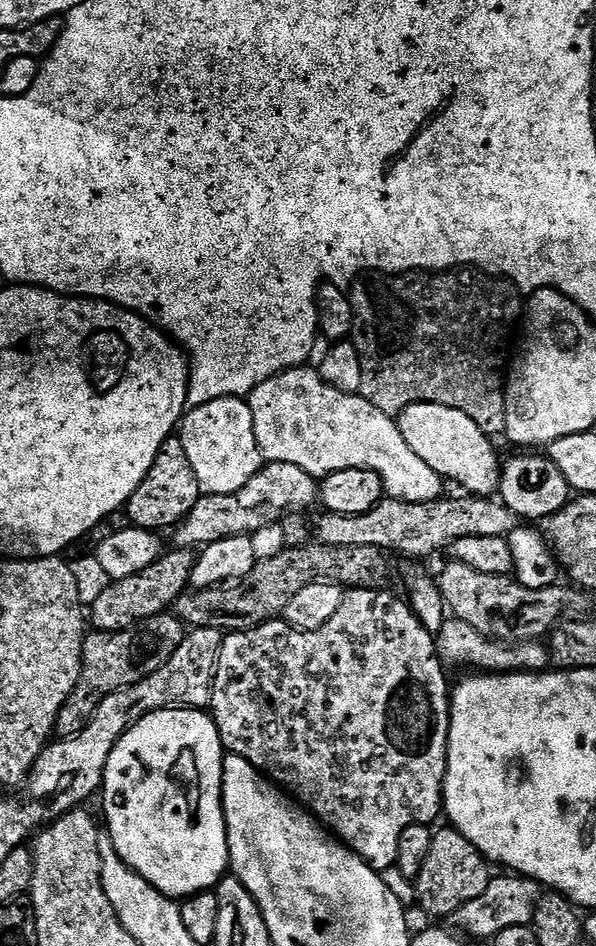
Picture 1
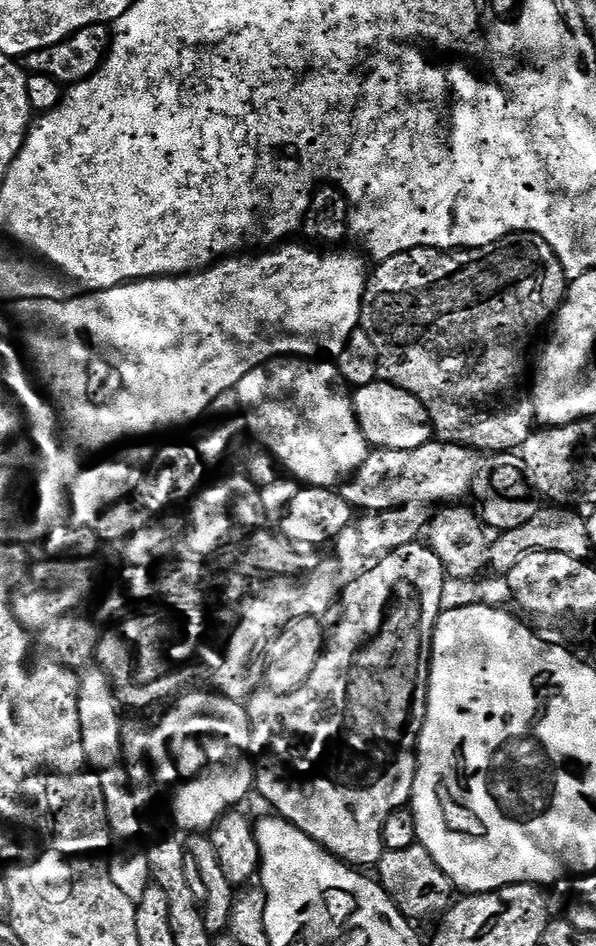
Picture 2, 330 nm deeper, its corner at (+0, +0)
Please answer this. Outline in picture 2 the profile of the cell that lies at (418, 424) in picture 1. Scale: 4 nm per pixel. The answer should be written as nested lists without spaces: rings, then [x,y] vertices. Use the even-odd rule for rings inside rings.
[[[377,382],[355,389],[352,405],[358,426],[376,450],[418,450],[433,439],[432,423],[418,398],[393,384]]]

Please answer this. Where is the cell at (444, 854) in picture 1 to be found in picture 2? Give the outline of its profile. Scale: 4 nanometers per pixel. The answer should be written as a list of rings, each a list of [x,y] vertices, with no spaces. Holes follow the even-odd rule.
[[[418,842],[414,846],[406,846],[406,850],[387,850],[379,862],[378,883],[390,894],[390,898],[400,907],[400,912],[407,920],[419,922],[431,916],[443,917],[454,903],[454,885],[452,879],[444,873],[430,858],[430,854]]]

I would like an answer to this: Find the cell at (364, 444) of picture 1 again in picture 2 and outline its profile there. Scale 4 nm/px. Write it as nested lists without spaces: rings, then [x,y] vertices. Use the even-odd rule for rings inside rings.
[[[281,358],[279,360],[269,360],[267,364],[260,364],[254,370],[250,370],[250,374],[246,374],[246,378],[242,378],[242,382],[238,382],[238,386],[234,391],[237,398],[240,399],[243,419],[244,416],[248,419],[249,430],[260,439],[259,447],[265,452],[272,453],[272,455],[276,457],[276,461],[280,463],[281,469],[283,469],[291,479],[299,482],[301,485],[310,488],[335,489],[337,486],[343,485],[345,481],[353,476],[362,466],[362,462],[366,462],[370,445],[368,439],[364,437],[362,430],[358,426],[358,418],[352,405],[349,385],[345,384],[342,377],[340,377],[340,372],[337,370],[335,363],[317,362],[312,358]]]

